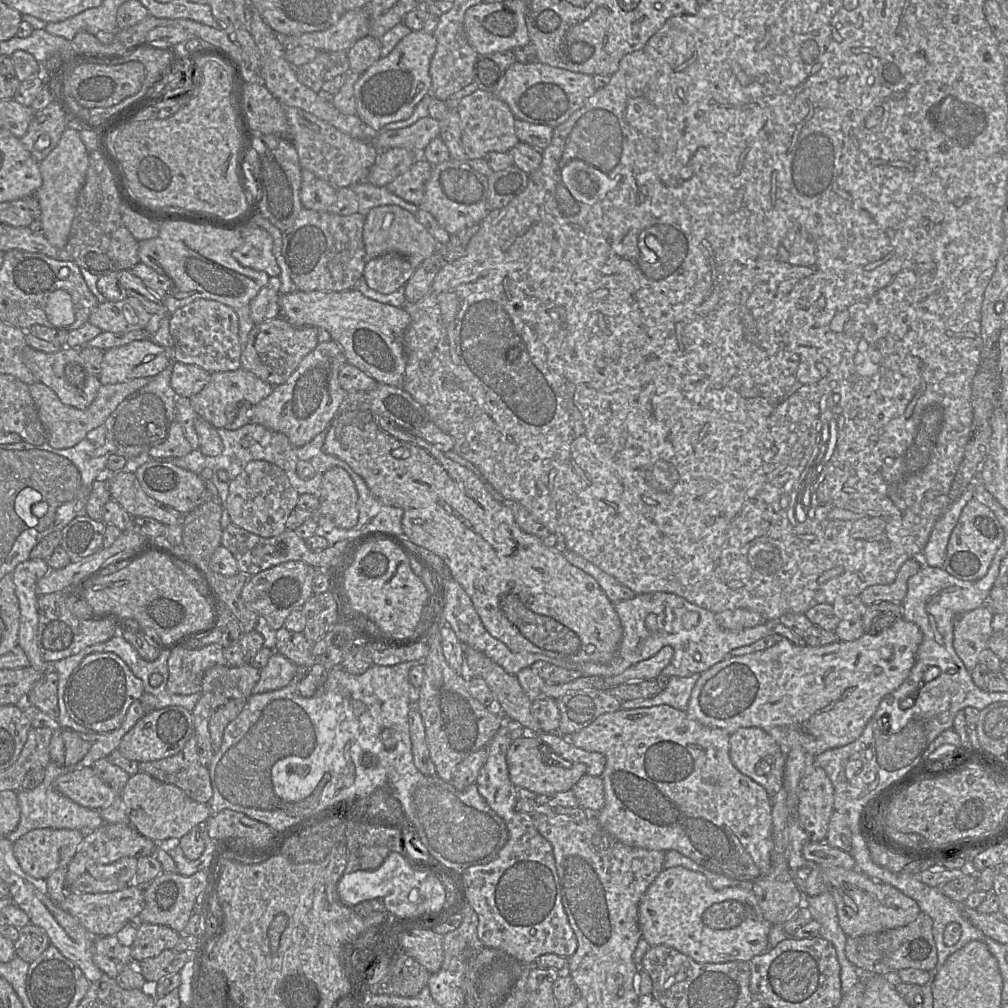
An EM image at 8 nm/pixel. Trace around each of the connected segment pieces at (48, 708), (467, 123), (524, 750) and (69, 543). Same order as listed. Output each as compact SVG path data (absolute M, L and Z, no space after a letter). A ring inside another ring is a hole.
M48 671L32 687L27 695L31 705L57 720L58 707L58 675L55 671Z
M477 89L456 103L460 118L461 141L467 160L483 158L488 152L508 152L520 142L515 134L513 113L495 94Z
M528 734L514 740L509 746L506 761L511 782L518 789L527 789L536 794L555 794L572 789L572 787L587 774L587 766L583 763L573 763L567 767L545 763L538 749L539 739L534 734Z
M88 515L74 518L62 530L60 546L66 550L72 562L90 556L103 548L106 524Z

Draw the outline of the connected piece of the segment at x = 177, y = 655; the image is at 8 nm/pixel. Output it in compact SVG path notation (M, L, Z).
M209 644L201 648L179 647L171 651L167 692L178 695L201 693L205 672L215 665L227 665L223 650L218 644Z

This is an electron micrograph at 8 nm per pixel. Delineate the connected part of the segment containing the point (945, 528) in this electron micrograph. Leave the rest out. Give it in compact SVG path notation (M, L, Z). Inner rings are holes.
M968 487L956 501L948 506L934 525L929 540L923 549L923 559L929 566L944 568L950 535L963 508L972 498L972 487Z

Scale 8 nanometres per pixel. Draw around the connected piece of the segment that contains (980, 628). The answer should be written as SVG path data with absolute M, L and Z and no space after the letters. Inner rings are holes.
M986 605L955 619L953 647L970 673L979 662L980 652L988 648L988 640L994 632L992 620L993 614Z

